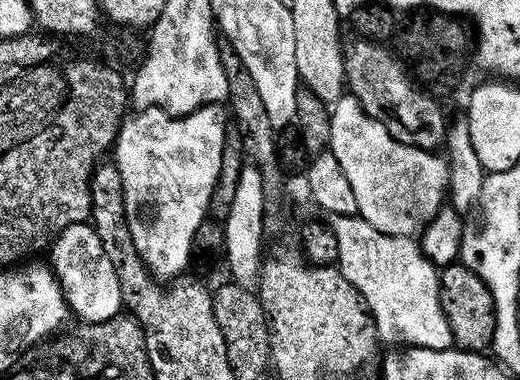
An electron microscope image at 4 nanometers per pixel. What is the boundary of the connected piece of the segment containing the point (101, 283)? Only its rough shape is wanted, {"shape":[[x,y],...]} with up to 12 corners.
{"shape":[[94,226],[56,236],[49,261],[88,326],[124,310]]}

